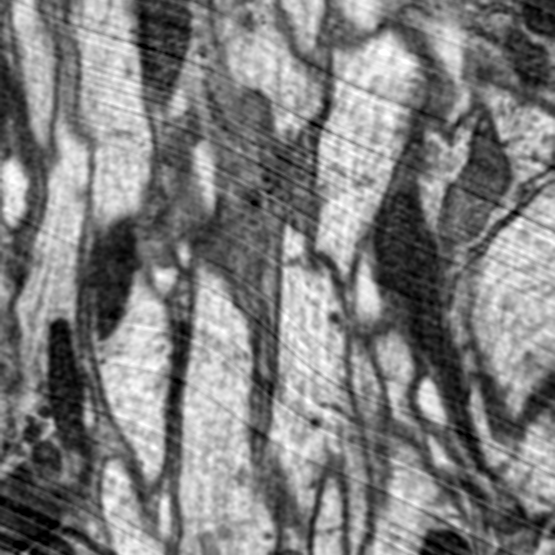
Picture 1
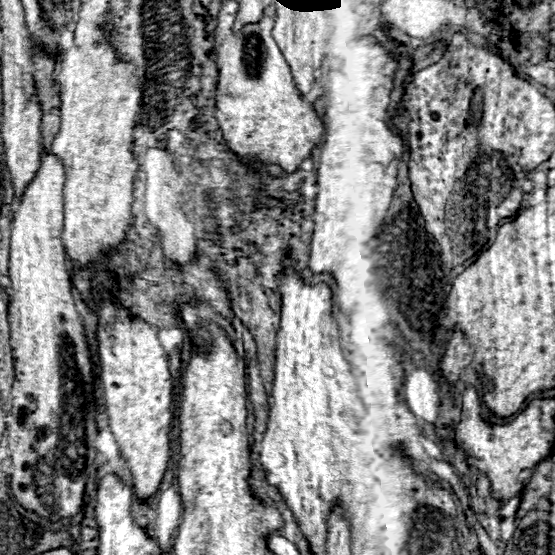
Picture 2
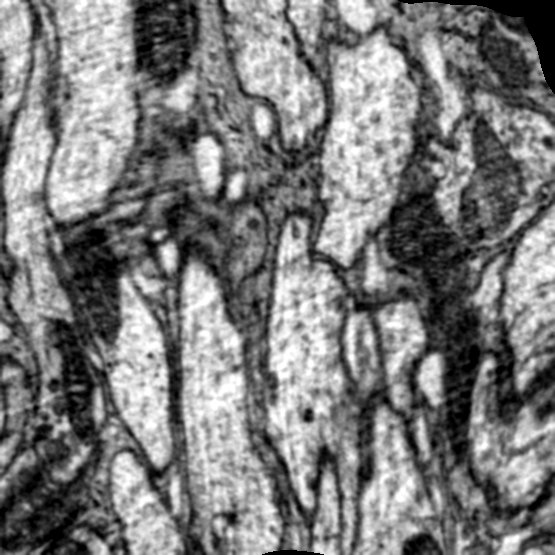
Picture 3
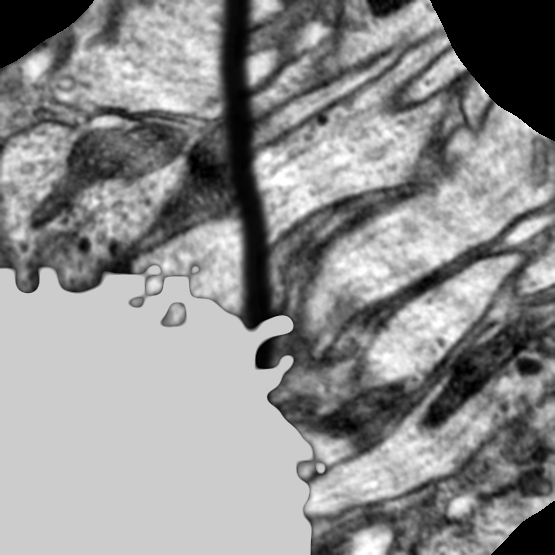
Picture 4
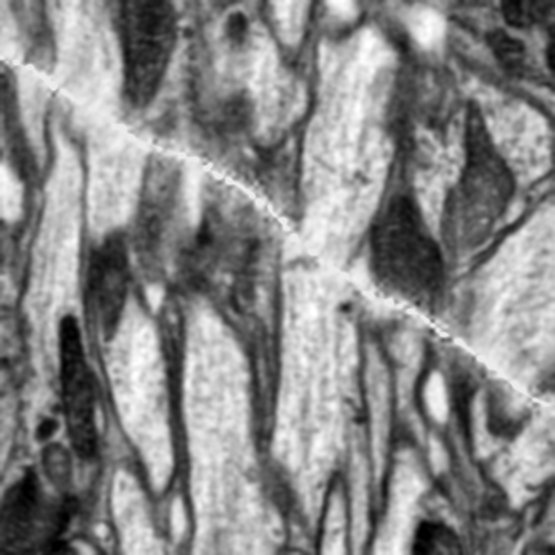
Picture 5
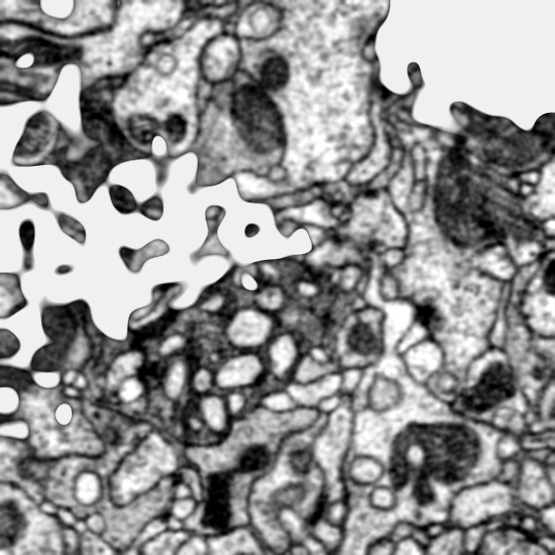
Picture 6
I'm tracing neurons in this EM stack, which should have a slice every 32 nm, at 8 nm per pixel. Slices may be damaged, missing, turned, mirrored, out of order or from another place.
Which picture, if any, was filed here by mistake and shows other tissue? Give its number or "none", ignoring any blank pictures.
6

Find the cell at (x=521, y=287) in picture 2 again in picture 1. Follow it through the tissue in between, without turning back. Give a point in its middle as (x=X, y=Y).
(x=538, y=299)

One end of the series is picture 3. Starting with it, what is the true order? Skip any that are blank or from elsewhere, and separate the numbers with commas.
3, 1, 5, 4, 2

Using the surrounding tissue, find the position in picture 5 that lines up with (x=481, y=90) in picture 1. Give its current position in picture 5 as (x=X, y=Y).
(x=465, y=86)

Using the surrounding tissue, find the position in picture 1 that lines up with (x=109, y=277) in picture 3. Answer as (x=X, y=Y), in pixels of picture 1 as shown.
(x=128, y=269)

